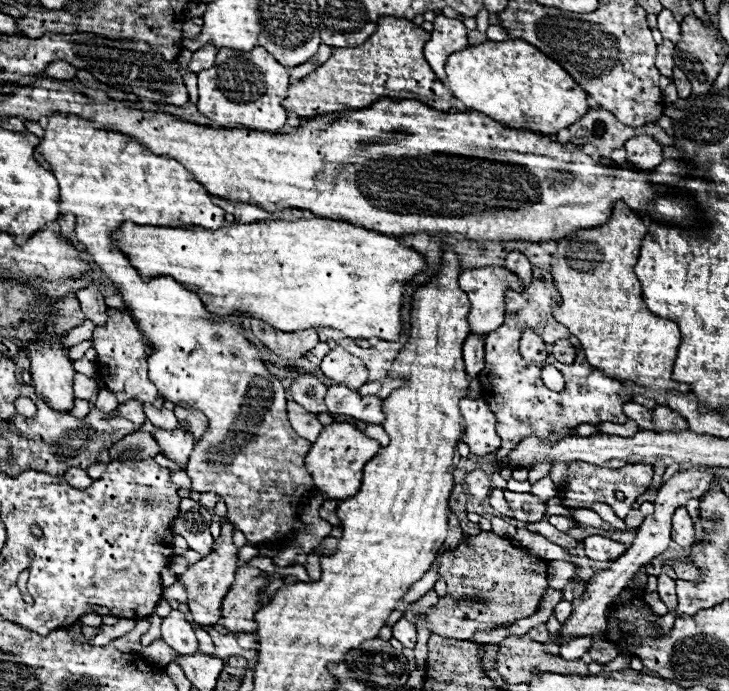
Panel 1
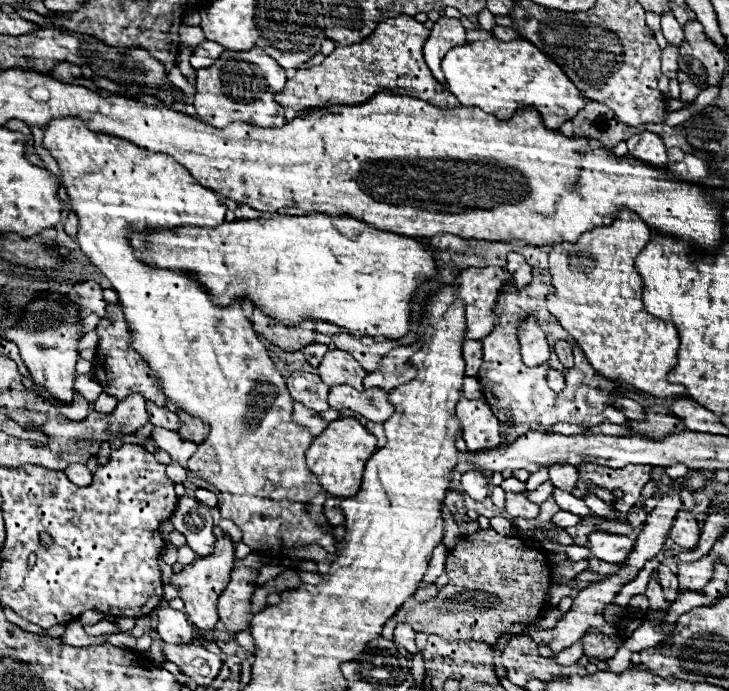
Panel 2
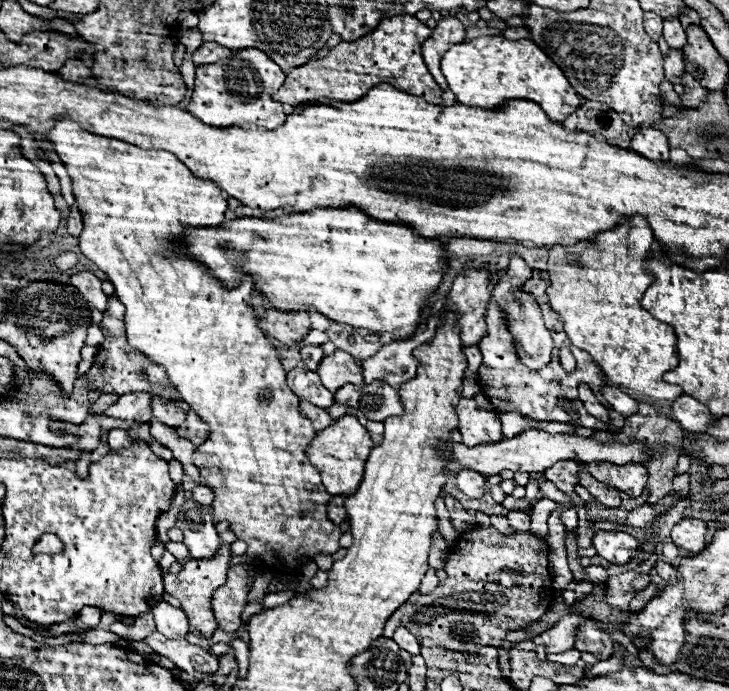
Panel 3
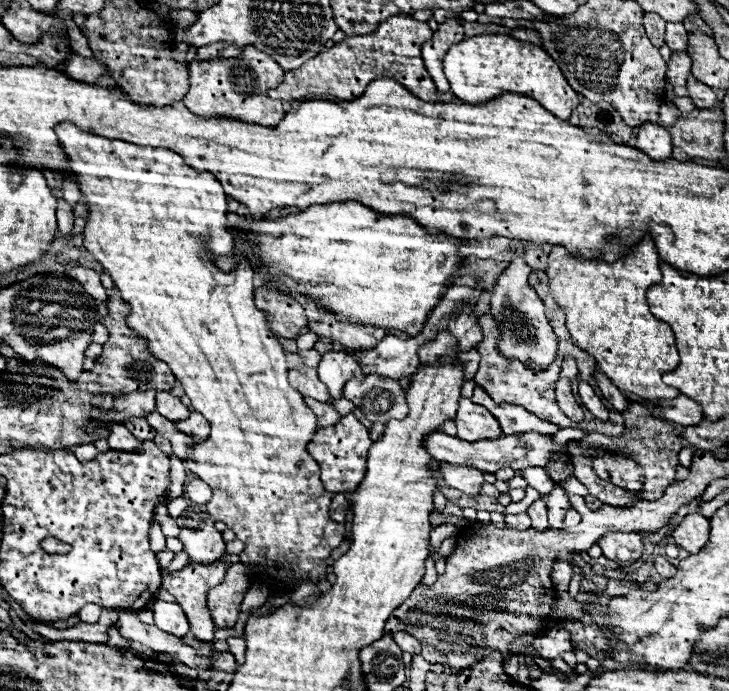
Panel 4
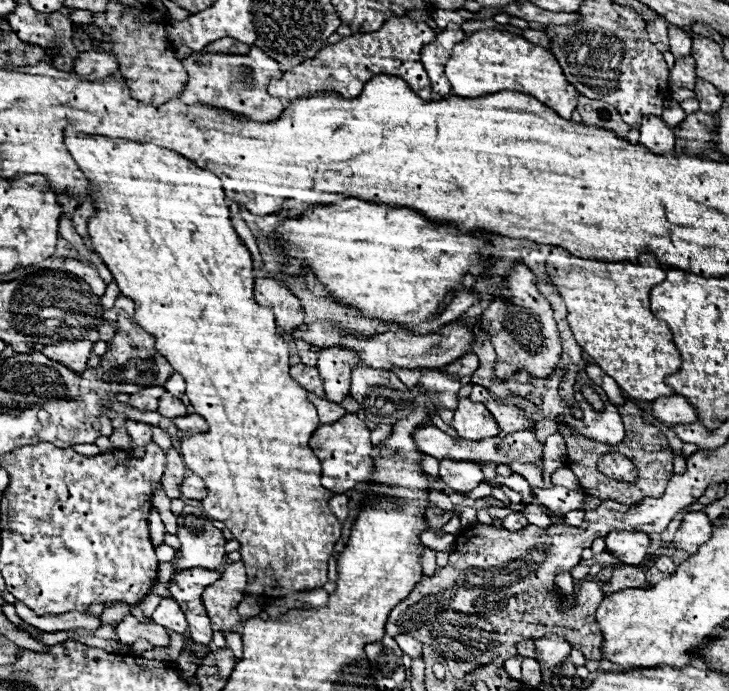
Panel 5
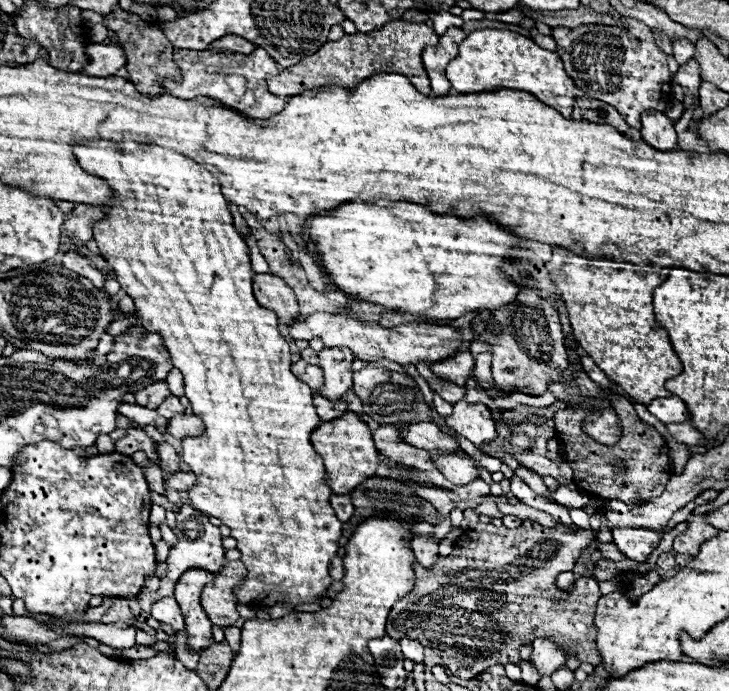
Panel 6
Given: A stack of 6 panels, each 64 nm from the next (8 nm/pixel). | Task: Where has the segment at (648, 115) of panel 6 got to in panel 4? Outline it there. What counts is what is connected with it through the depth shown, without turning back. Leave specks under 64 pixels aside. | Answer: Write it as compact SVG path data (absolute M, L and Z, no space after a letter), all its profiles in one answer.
M656 122L642 124L640 132L638 132L636 148L646 152L652 160L664 160L664 158L668 158L672 154L670 132L664 126L656 124Z

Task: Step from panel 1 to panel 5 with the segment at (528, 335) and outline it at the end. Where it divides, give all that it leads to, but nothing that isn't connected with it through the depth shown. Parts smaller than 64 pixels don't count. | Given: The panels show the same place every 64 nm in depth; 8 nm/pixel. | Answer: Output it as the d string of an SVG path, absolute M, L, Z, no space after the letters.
M516 264L508 276L504 276L504 284L510 290L506 300L494 300L480 316L480 328L488 332L496 348L496 366L494 372L500 380L510 380L518 370L526 370L530 376L548 378L560 364L562 342L560 332L556 328L554 312L538 292L534 284L534 274L524 266Z

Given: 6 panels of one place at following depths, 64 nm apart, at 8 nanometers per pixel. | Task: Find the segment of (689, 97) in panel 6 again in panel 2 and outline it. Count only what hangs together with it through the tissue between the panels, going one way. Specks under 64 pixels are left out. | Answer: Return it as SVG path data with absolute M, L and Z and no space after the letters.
M668 44L662 50L662 74L668 78L676 78L678 72L678 48Z

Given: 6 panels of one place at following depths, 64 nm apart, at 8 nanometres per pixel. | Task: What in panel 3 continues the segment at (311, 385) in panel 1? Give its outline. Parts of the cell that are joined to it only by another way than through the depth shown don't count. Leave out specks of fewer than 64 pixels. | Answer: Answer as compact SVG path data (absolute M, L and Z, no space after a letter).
M294 368L288 372L288 386L300 396L300 400L308 400L316 406L332 406L334 396L330 390L326 390L318 378L316 372L306 368Z

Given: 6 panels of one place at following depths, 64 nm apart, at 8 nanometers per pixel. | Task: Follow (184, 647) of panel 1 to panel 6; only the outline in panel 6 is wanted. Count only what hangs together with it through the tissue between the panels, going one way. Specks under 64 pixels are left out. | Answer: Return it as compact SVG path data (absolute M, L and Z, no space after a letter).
M160 598L158 602L152 604L152 612L150 612L158 622L164 622L168 626L172 626L176 632L184 630L184 618L180 614L180 608L176 604L174 598Z

